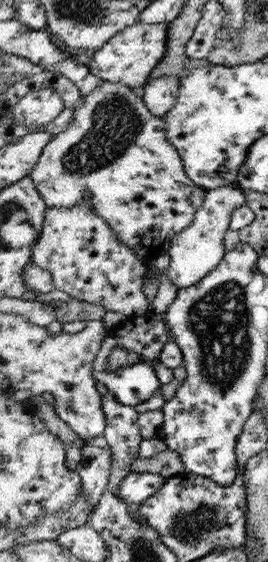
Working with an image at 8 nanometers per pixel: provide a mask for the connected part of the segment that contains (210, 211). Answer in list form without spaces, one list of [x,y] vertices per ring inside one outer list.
[[[223,186],[209,190],[203,207],[198,209],[193,225],[183,233],[172,239],[169,248],[171,255],[170,267],[168,268],[168,280],[177,285],[179,289],[187,289],[200,283],[217,270],[224,261],[227,249],[225,249],[225,235],[231,225],[232,213],[246,205],[247,199],[244,192],[236,186]]]

